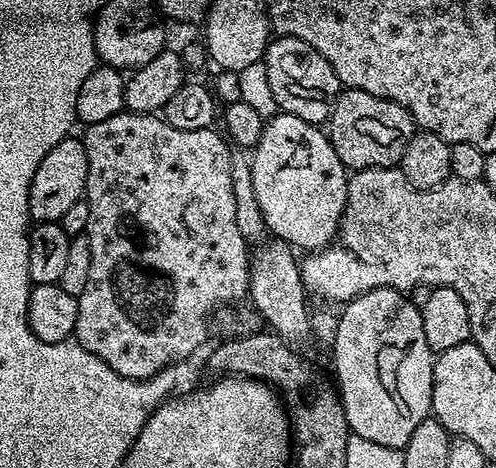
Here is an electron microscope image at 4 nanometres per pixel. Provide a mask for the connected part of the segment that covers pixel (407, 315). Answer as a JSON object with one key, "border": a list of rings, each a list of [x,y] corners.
{"border":[[[400,289],[367,291],[342,308],[345,310],[333,333],[333,369],[337,372],[335,388],[341,395],[350,434],[399,450],[404,450],[415,427],[419,427],[419,423],[430,416],[435,360],[435,354],[427,343],[427,335],[423,335],[420,308],[416,304],[412,305],[405,297],[408,296]]]}

